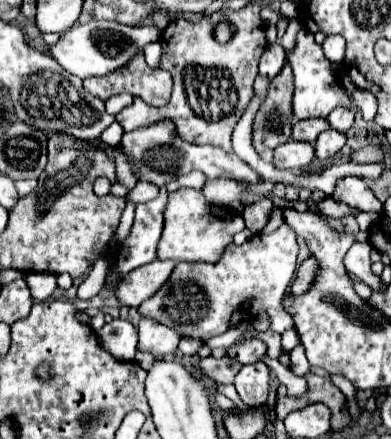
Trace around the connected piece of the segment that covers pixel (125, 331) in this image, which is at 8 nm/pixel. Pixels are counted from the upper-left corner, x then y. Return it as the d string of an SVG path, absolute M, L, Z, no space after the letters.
M113 320L99 330L99 342L117 360L135 360L137 352L137 330L129 320Z

